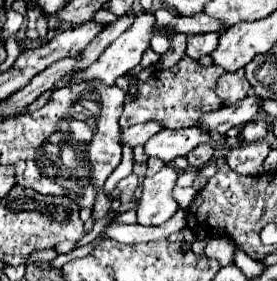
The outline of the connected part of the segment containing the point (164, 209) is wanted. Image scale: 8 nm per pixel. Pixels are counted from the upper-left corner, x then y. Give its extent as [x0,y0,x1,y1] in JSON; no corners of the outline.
[138,165,178,225]

